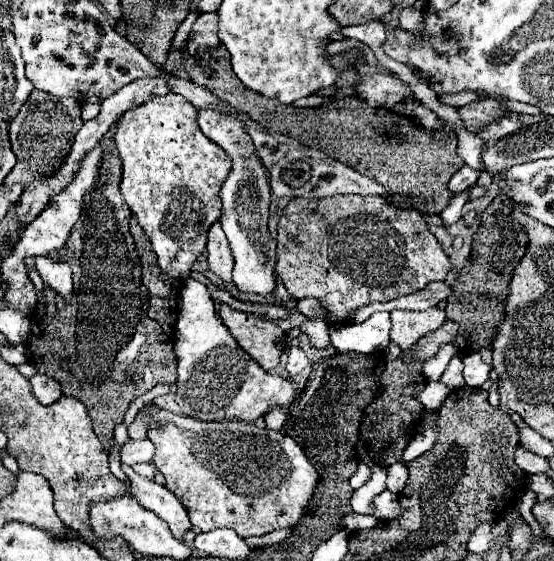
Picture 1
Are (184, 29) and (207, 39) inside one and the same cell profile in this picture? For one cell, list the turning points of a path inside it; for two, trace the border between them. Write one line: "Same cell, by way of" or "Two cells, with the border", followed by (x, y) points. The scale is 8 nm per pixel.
Two cells, with the border (187, 42), (189, 40), (189, 34), (193, 29), (193, 24), (195, 23), (195, 20), (199, 18), (199, 13)

